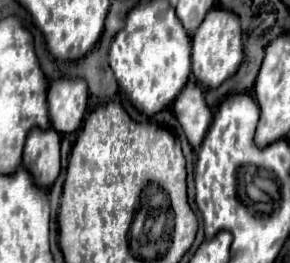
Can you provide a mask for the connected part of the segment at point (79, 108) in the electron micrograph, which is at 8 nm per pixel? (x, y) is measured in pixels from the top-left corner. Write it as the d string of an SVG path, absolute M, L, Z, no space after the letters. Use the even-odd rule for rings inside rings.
M82 78L56 80L48 88L50 124L58 132L74 132L80 128L88 104L88 86Z

